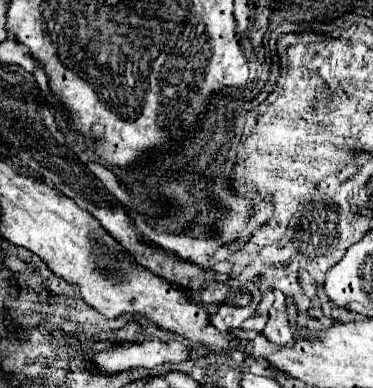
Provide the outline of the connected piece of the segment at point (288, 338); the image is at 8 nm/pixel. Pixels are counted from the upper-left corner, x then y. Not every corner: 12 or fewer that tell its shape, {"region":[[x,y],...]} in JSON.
{"region":[[270,310],[262,332],[278,346],[294,344],[288,316]]}

